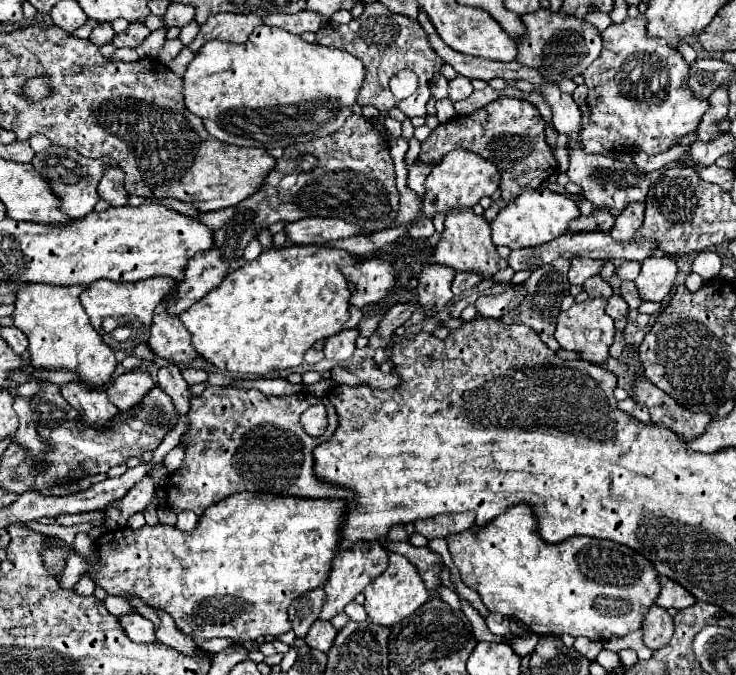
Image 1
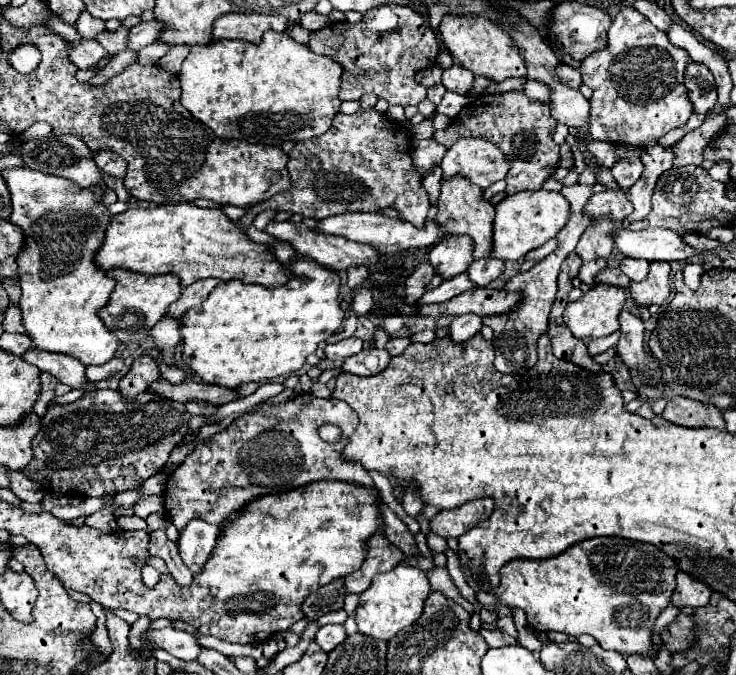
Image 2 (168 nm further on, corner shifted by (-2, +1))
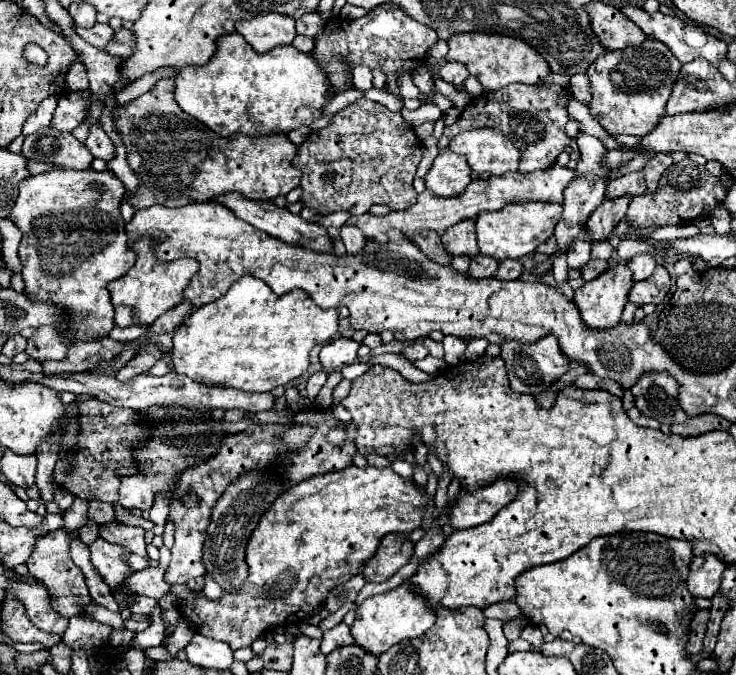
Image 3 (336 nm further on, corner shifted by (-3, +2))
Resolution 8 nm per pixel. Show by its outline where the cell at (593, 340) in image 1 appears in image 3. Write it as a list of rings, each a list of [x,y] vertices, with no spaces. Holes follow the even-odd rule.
[[[625,261],[615,263],[609,271],[587,281],[573,295],[579,313],[591,329],[609,329],[621,321],[627,295],[633,285],[633,273]]]

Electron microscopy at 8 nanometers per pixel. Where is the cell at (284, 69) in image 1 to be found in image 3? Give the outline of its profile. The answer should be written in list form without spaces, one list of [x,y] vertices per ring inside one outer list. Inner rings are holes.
[[[227,33],[225,39],[217,41],[217,51],[211,61],[203,67],[185,67],[175,75],[175,101],[177,105],[197,121],[221,137],[233,133],[245,135],[267,135],[267,133],[289,133],[291,129],[309,127],[321,117],[321,107],[327,105],[325,75],[315,65],[315,59],[307,53],[297,51],[293,45],[279,45],[269,53],[255,53],[251,45],[239,33]]]

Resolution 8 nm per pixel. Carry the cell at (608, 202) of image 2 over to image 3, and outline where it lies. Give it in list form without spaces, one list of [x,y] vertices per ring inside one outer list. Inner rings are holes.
[[[633,171],[633,173],[621,175],[621,177],[613,179],[613,181],[609,181],[607,191],[605,191],[605,197],[621,197],[623,193],[641,195],[645,191],[647,191],[647,185],[645,185],[643,171]]]

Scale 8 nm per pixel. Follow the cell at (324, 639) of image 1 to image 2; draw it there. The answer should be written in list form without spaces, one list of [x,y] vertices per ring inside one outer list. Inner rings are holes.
[[[340,624],[322,626],[316,634],[316,642],[324,648],[324,652],[330,652],[332,648],[336,648],[344,638],[346,638],[346,630]]]

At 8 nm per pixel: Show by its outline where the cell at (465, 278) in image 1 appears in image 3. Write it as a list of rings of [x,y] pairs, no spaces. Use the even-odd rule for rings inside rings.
[[[501,261],[501,269],[497,269],[499,279],[519,279],[523,275],[521,261]]]

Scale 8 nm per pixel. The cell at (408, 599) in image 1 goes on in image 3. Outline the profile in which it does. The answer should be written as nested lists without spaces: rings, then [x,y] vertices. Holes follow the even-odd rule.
[[[405,581],[393,591],[387,591],[383,595],[375,595],[363,601],[363,605],[357,607],[357,619],[351,627],[351,635],[355,639],[355,645],[363,647],[371,655],[381,655],[393,645],[401,643],[403,639],[411,637],[421,637],[425,635],[433,623],[435,623],[435,613],[429,613],[425,609],[425,599],[413,591],[413,587]]]

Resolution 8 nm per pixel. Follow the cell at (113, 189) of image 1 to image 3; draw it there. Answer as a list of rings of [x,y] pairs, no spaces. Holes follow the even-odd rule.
[[[99,123],[91,125],[89,129],[89,139],[87,139],[87,149],[91,151],[93,157],[99,157],[99,159],[105,159],[109,161],[113,157],[113,143],[109,141],[107,133],[99,127]]]

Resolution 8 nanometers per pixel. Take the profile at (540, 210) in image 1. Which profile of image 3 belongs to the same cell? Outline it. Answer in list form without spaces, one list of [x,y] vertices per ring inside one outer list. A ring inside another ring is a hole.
[[[531,201],[523,205],[513,203],[499,211],[479,213],[475,219],[479,251],[497,259],[519,259],[523,255],[535,253],[535,249],[553,235],[553,229],[561,217],[561,209],[561,205]]]

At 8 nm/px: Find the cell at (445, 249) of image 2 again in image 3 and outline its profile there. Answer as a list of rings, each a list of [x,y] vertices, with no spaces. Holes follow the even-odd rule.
[[[465,219],[457,225],[451,225],[449,229],[443,231],[441,235],[445,249],[451,255],[471,255],[475,257],[479,253],[477,241],[475,241],[475,221]]]

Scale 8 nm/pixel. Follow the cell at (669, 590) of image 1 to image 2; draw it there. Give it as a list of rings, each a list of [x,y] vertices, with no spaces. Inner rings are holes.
[[[678,572],[676,574],[676,588],[672,592],[672,606],[676,606],[676,608],[706,606],[706,602],[710,600],[710,594],[712,594],[712,590],[708,590],[708,586],[692,580],[684,572]]]

